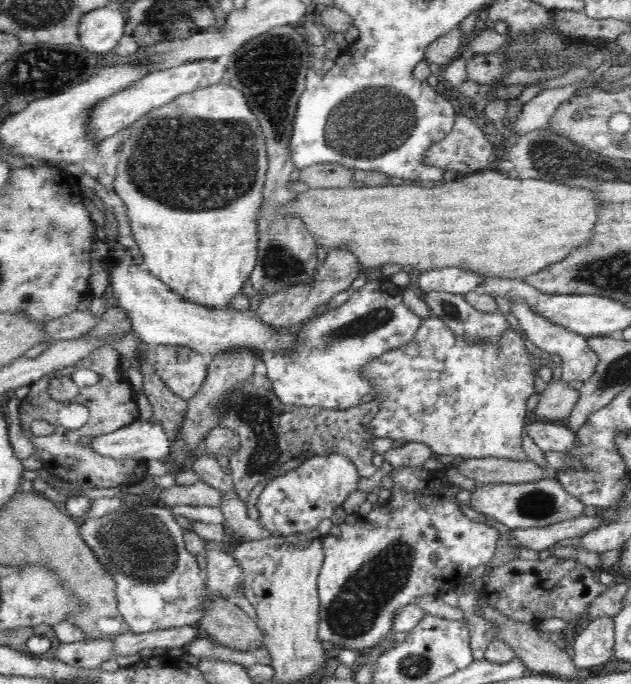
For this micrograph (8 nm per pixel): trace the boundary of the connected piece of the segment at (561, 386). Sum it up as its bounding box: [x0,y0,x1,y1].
[529,379,579,422]

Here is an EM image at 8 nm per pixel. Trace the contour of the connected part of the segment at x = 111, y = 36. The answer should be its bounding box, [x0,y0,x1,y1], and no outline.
[78,3,126,55]

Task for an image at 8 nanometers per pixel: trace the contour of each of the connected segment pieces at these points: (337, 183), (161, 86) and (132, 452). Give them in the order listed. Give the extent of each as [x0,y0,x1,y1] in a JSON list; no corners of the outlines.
[[300,163,354,188],[90,58,226,139],[90,420,174,460]]

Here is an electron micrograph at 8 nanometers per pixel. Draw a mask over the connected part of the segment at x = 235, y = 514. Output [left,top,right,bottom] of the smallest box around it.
[220,493,274,541]

